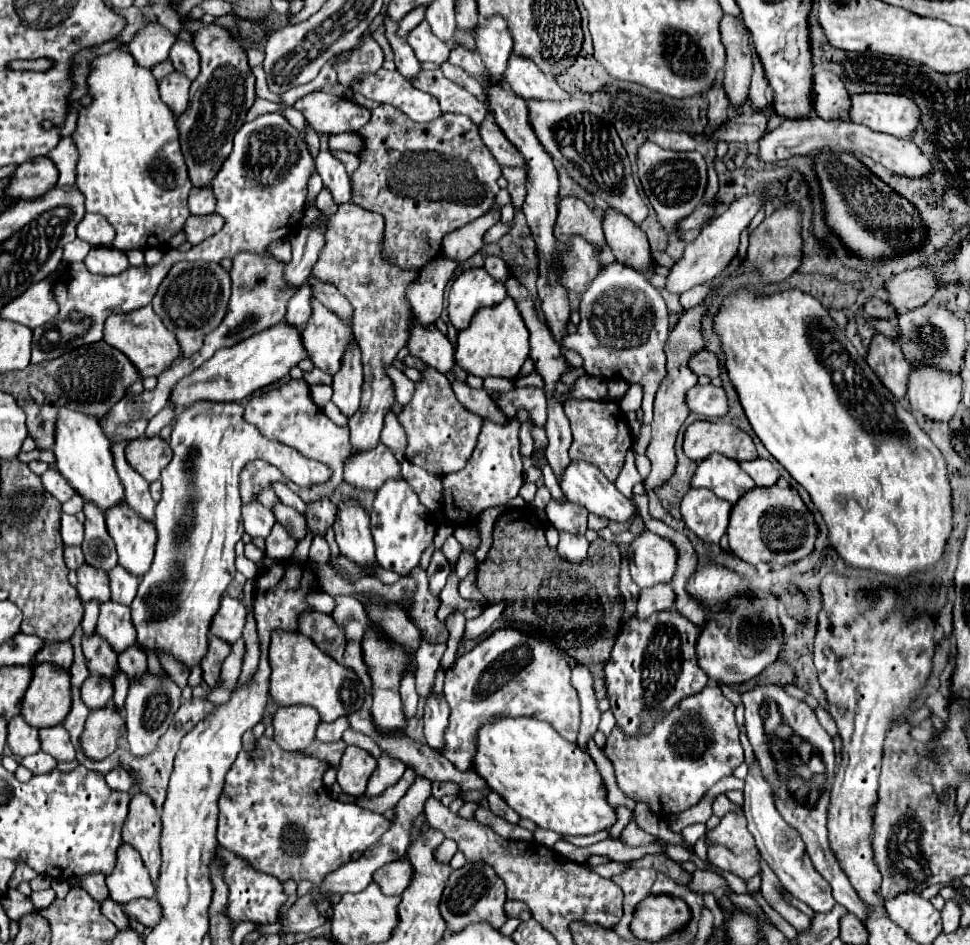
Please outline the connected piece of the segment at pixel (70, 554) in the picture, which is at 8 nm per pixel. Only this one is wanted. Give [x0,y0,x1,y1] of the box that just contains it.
[64,547,84,569]

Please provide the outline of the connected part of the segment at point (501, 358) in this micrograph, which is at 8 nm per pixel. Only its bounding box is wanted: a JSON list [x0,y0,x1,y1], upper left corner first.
[456,297,528,377]

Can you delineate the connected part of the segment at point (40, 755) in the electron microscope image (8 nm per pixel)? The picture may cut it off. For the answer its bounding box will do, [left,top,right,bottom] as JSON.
[22,751,58,775]

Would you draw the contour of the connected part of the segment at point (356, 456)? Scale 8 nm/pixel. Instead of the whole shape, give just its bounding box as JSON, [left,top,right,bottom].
[344,443,400,491]

